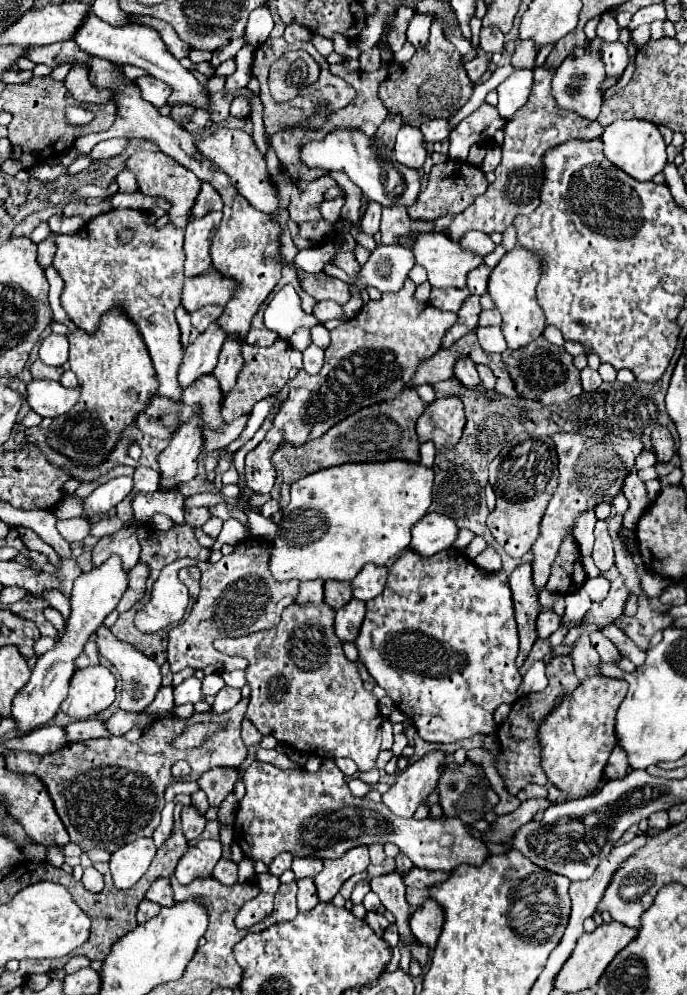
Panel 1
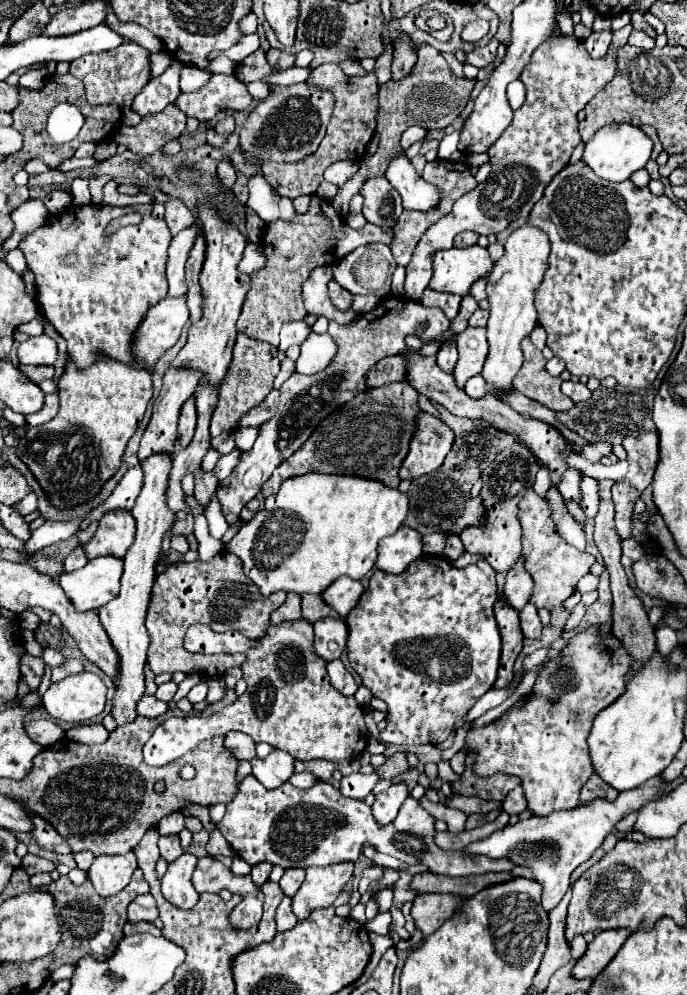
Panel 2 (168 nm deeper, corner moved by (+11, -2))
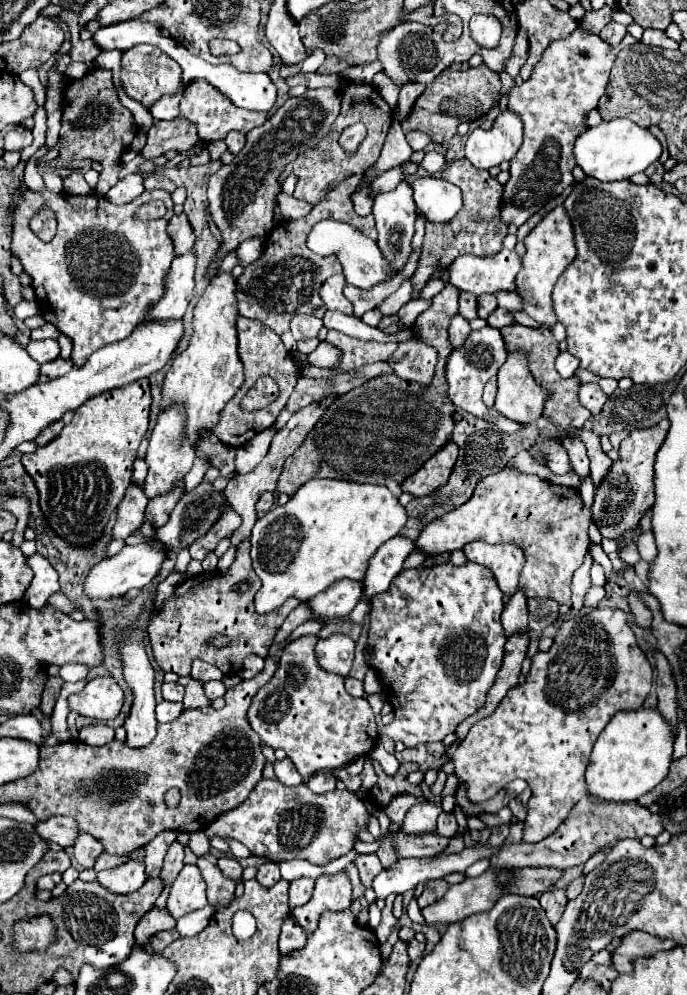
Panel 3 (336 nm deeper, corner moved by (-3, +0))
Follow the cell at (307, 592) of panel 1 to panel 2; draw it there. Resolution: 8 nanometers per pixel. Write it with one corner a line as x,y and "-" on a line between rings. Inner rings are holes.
295,593
287,595
287,601
271,615
271,625
279,625
283,621
295,621
301,619
301,597

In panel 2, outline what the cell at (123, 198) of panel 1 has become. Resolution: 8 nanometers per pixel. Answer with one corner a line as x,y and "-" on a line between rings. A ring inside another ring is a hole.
179,199
165,203
165,223
167,223
171,235
177,235
181,229
191,227
193,221
195,221
193,213

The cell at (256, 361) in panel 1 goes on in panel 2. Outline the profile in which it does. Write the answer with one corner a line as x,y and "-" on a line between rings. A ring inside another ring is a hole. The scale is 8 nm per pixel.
237,333
237,341
235,341
235,349
233,349
233,361
229,367
229,373
225,377
225,381
219,387
219,403
213,411
211,417
211,439
221,435
221,433
233,433
239,427
241,417
257,407
267,393
273,389
273,379
279,373
279,357
277,357
277,347
265,343
265,341
257,341
251,339
245,333

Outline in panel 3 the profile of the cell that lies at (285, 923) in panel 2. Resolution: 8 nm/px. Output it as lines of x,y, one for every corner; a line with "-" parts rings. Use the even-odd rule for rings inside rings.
289,913
287,919
283,921
283,931
281,931
281,939
279,939
281,955
291,953
291,951
303,947
305,941
307,941
307,933
303,931
303,927
299,927
295,917

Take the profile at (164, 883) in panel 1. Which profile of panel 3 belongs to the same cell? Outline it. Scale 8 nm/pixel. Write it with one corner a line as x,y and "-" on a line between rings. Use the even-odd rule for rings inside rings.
153,907
137,923
135,941
137,941
137,945
147,945
147,939
151,935
155,935
159,931
167,931
167,929
175,929
175,919
171,917
171,913
167,909

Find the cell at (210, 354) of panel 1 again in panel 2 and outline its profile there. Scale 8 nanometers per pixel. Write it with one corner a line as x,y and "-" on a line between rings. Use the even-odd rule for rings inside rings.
167,369
165,375
163,375
163,387
161,387
161,393
159,397
155,399
153,403
153,417
141,437
141,443
139,443
139,451
137,451
137,457
139,461
145,461
147,457
151,455
157,455
157,453
165,453
169,457
175,455
175,439
177,439
177,419
179,419
179,413
181,413
181,407
183,403
193,395
193,391
197,389
197,381
199,381
201,373
193,373
191,369

